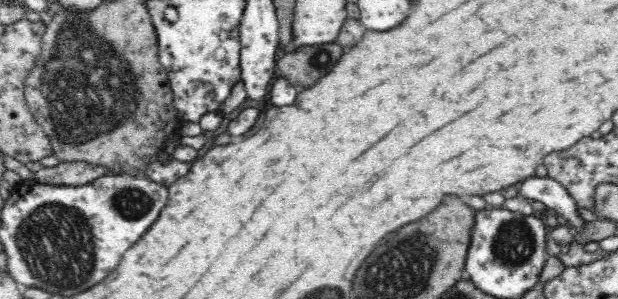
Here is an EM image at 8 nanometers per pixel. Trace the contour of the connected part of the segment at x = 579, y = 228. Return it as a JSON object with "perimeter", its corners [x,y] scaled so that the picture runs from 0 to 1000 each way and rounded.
{"perimeter":[[[858,589],[845,599],[835,629],[840,635],[838,652],[846,652],[856,676],[874,672],[887,696],[901,706],[908,742],[919,746],[927,779],[942,783],[947,773],[950,746],[935,716],[934,676],[906,609],[887,589]]]}

